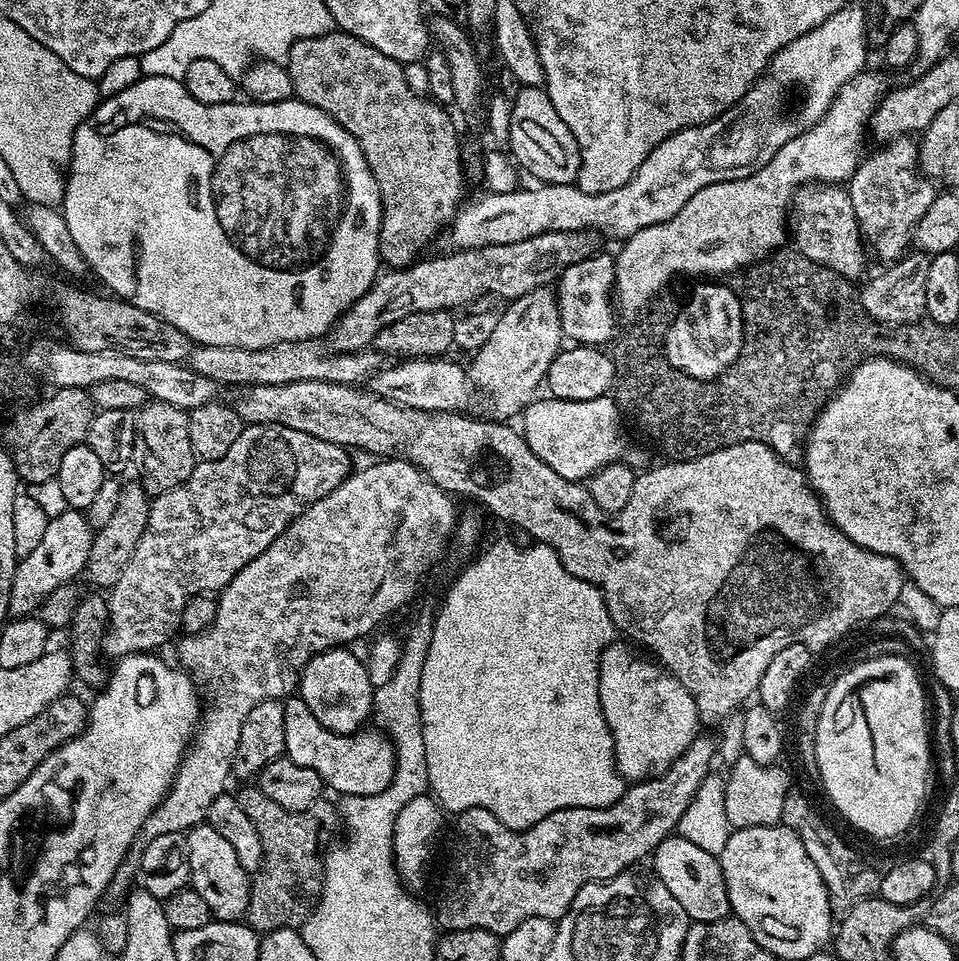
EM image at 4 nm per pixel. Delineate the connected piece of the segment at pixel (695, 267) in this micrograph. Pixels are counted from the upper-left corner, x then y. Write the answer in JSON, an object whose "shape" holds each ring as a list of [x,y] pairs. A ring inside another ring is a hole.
{"shape":[[[865,70],[854,77],[834,98],[830,110],[825,116],[804,132],[798,133],[762,170],[734,182],[718,182],[698,190],[674,218],[661,224],[646,226],[638,230],[629,240],[619,245],[620,253],[615,253],[616,287],[614,304],[619,315],[632,320],[675,276],[700,276],[696,278],[716,278],[719,272],[736,274],[756,263],[757,260],[785,247],[784,239],[790,236],[790,209],[794,197],[805,186],[816,184],[839,184],[851,180],[856,167],[865,159],[864,139],[869,139],[872,115],[880,101],[889,91],[890,85],[876,72]]]}

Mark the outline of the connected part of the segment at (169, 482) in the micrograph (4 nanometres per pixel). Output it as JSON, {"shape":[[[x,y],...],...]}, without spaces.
{"shape":[[[149,399],[136,412],[136,433],[132,464],[138,475],[138,482],[149,497],[155,498],[163,492],[174,490],[195,470],[198,461],[190,446],[188,412],[172,406],[169,402]]]}

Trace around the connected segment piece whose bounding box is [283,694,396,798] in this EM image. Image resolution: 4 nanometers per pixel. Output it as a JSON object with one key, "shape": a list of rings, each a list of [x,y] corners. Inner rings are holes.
{"shape":[[[293,694],[283,701],[284,713],[286,714],[286,742],[284,743],[284,756],[287,759],[298,762],[298,766],[306,766],[314,770],[323,778],[325,785],[336,792],[341,792],[341,797],[369,796],[378,794],[390,786],[390,782],[396,773],[396,750],[392,746],[392,741],[379,730],[361,730],[353,732],[352,735],[334,734],[314,718],[310,706],[299,694]]]}

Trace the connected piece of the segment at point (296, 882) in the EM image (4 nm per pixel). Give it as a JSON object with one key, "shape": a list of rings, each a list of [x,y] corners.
{"shape":[[[258,786],[241,788],[244,789],[235,793],[236,801],[242,810],[246,810],[246,818],[254,822],[264,851],[263,865],[252,876],[246,922],[257,934],[267,934],[279,928],[299,929],[316,907],[324,889],[324,858],[326,849],[333,843],[336,824],[338,828],[337,805],[335,808],[328,798],[321,798],[304,812],[291,812],[278,806],[274,798],[266,798]]]}

